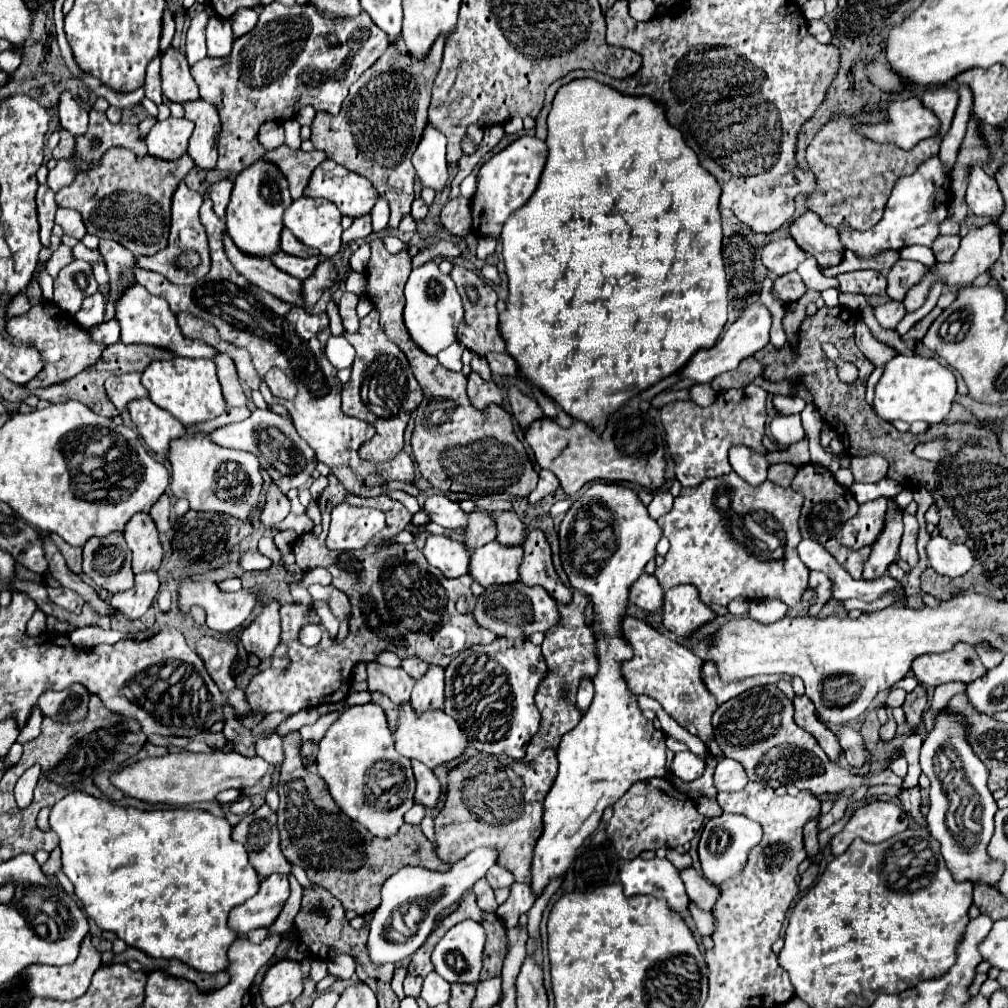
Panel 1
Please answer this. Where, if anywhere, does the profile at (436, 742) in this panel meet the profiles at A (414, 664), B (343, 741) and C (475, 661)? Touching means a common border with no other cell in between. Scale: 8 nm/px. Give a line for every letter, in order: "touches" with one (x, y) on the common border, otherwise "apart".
A: apart
B: touches (397, 750)
C: touches (458, 723)

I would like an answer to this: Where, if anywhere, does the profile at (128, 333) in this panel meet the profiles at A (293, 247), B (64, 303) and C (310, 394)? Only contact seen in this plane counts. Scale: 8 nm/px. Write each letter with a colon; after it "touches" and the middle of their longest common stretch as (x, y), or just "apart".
A: apart
B: apart
C: touches (156, 295)

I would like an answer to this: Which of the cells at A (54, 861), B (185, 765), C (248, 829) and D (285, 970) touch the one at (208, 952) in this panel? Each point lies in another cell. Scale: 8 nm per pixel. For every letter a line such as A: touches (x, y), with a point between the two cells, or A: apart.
A: touches (61, 858)
B: touches (185, 806)
C: touches (246, 853)
D: apart

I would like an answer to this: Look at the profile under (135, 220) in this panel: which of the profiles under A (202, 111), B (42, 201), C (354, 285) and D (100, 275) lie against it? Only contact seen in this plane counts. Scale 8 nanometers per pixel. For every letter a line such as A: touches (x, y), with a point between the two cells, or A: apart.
A: touches (191, 158)
B: touches (55, 201)
C: apart
D: apart

